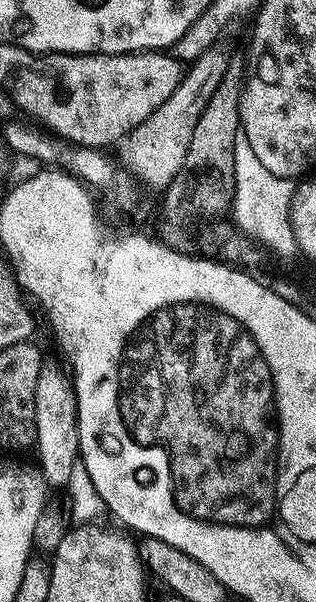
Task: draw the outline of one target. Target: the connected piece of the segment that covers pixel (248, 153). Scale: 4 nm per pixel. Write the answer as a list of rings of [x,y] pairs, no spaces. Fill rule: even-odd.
[[[240,133],[236,137],[232,207],[233,210],[238,211],[258,211],[258,215],[239,217],[237,230],[241,234],[253,239],[267,252],[270,250],[275,251],[278,255],[297,256],[299,254],[298,242],[296,241],[296,233],[292,229],[292,217],[290,216],[294,188],[295,184],[291,180],[276,177],[272,173],[268,173],[268,169],[264,169],[264,165],[260,165],[256,153],[252,153],[252,145],[248,145],[246,135]]]

